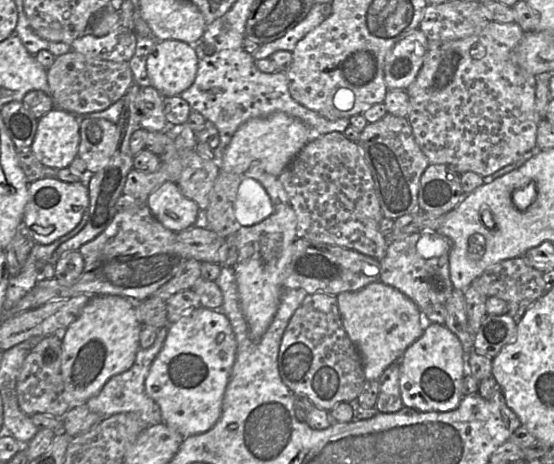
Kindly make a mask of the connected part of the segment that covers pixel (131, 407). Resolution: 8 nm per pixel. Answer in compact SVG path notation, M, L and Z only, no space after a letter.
M167 325L159 328L153 344L148 348L138 349L133 365L127 371L111 377L97 395L85 402L90 411L100 415L102 419L117 413L134 412L139 414L148 426L163 422L158 404L145 391L145 379L153 360L163 346L167 331Z

